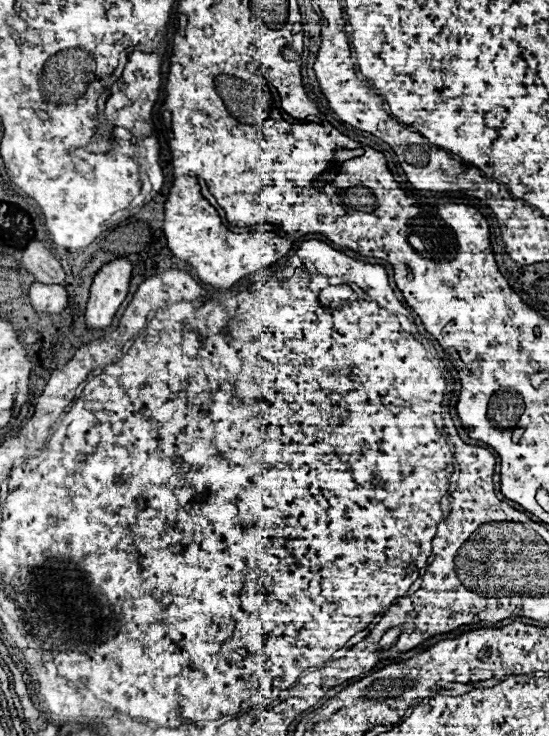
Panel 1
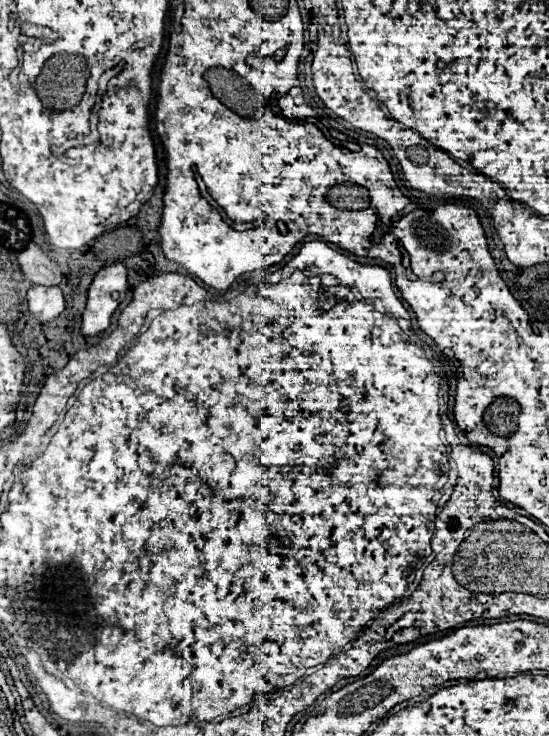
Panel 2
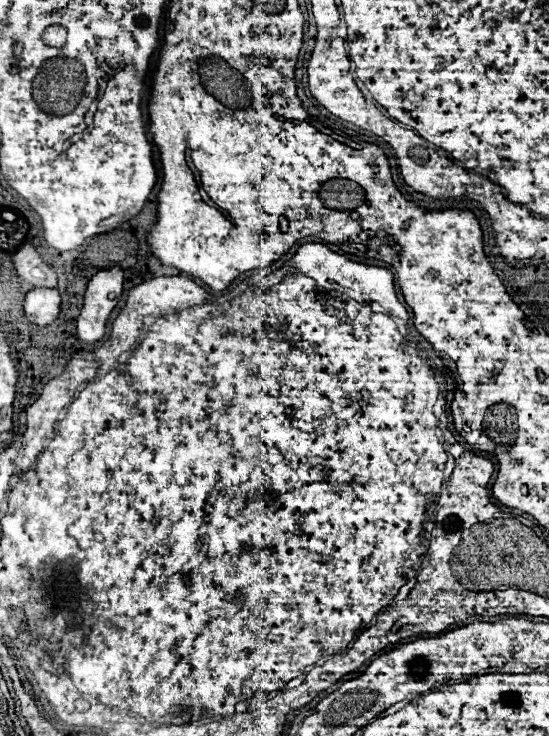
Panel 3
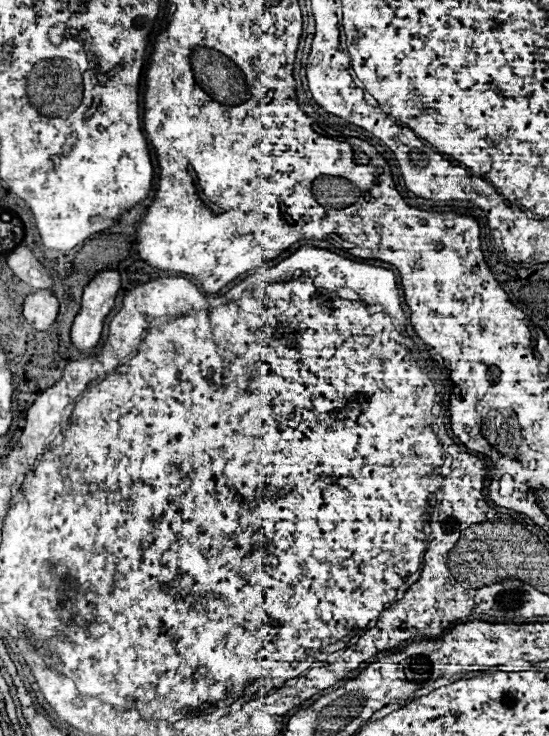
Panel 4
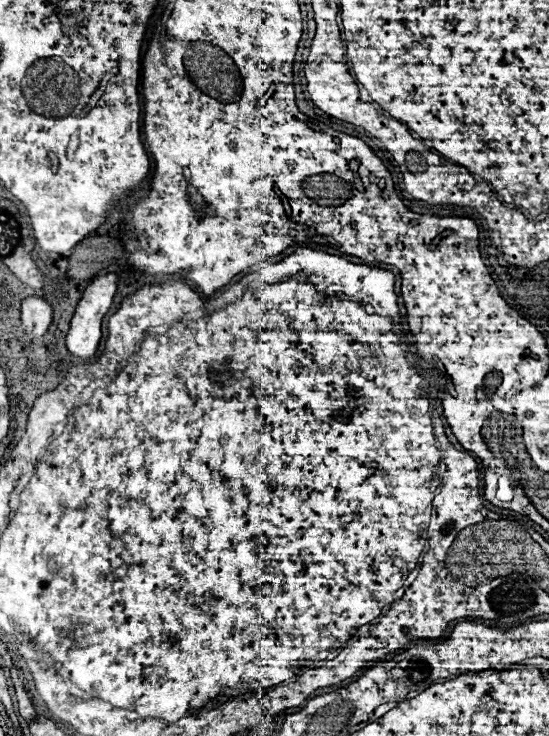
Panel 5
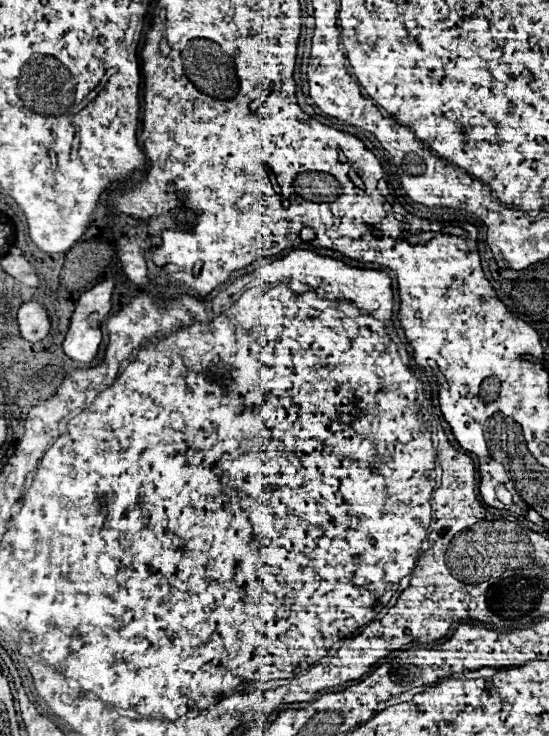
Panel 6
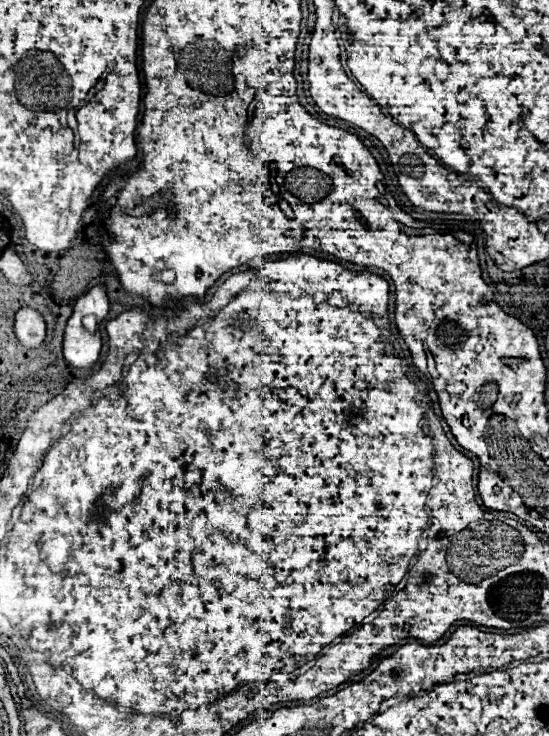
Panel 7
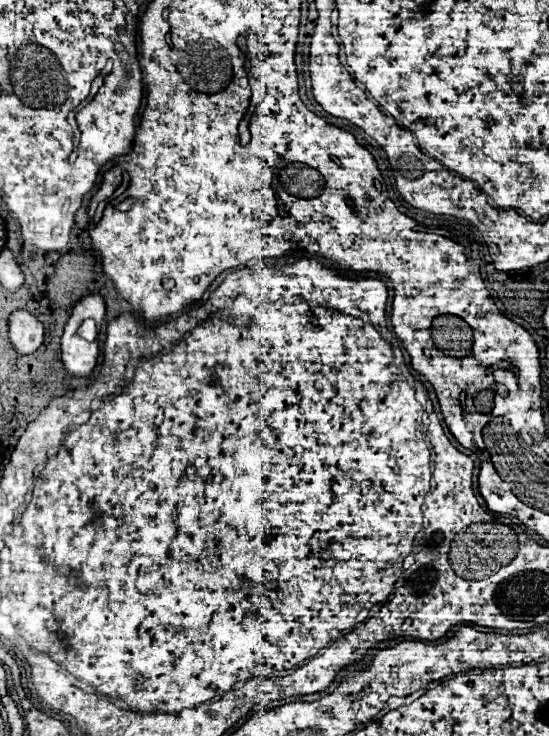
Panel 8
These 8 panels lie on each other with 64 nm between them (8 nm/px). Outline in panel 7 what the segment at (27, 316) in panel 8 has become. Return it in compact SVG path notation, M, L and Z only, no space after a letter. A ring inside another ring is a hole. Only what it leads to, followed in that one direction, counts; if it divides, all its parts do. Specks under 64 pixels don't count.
M30 306L20 308L14 316L14 334L24 348L38 348L46 338L44 318Z

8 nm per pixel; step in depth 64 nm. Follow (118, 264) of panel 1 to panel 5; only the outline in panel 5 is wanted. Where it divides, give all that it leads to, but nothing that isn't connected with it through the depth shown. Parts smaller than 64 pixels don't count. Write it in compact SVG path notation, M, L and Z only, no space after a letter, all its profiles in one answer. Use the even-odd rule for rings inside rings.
M100 276L96 278L80 298L74 318L70 322L70 332L66 336L66 348L72 356L80 360L90 360L102 338L102 318L112 306L112 298L116 292L116 276Z

